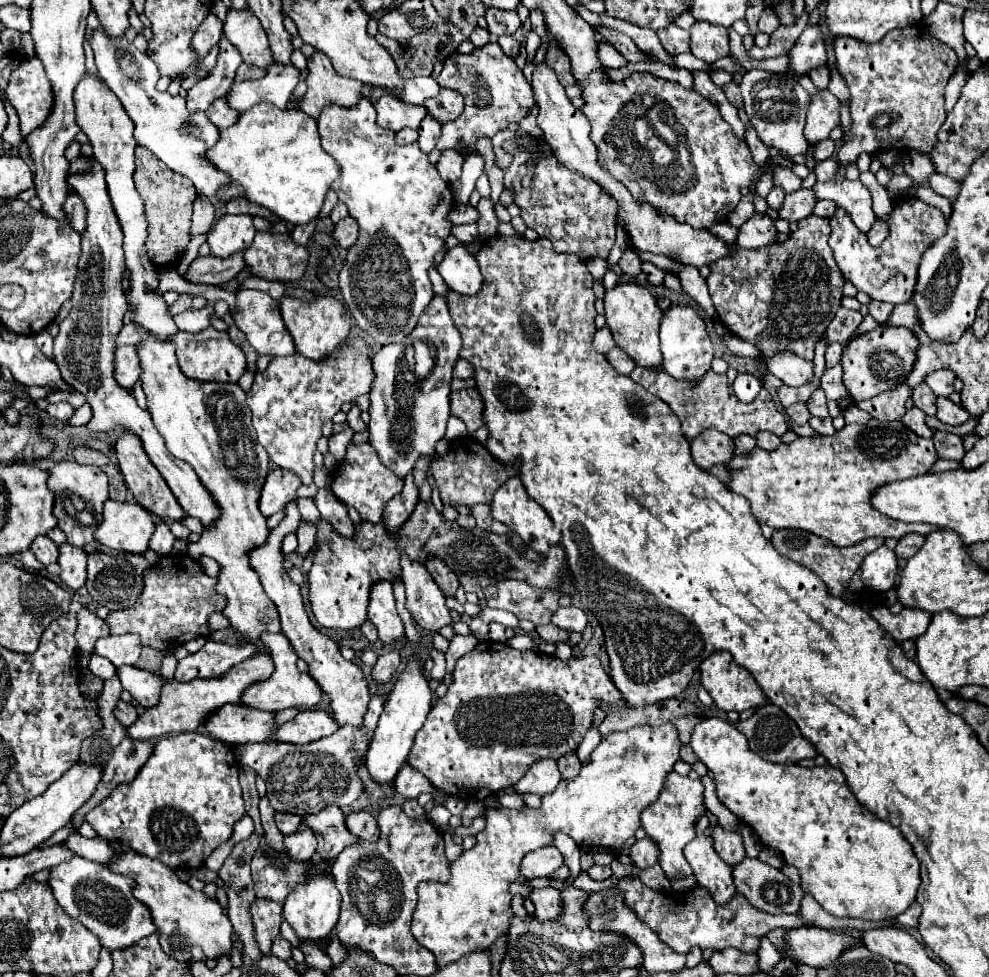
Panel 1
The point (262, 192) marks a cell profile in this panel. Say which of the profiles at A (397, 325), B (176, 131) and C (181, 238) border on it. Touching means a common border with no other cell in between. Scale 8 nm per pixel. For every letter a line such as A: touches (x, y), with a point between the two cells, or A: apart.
A: touches (328, 154)
B: touches (214, 165)
C: apart

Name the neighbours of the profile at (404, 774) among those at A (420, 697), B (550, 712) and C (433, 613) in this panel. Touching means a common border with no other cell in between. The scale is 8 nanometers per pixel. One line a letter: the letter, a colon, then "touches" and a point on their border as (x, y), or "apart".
A: touches (398, 772)
B: touches (421, 773)
C: apart

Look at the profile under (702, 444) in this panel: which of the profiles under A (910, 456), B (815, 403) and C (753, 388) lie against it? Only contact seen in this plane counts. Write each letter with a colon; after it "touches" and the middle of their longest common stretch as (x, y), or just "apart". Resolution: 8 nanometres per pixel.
A: touches (730, 458)
B: apart
C: apart

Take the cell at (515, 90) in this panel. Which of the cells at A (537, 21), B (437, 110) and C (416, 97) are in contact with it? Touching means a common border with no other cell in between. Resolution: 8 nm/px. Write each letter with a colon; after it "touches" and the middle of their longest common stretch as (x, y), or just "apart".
A: apart
B: touches (463, 103)
C: touches (438, 83)

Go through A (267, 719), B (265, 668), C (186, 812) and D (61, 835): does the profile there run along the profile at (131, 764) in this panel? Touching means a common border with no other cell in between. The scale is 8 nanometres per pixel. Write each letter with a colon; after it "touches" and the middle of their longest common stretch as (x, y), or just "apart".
A: apart
B: touches (140, 740)
C: touches (122, 784)
D: touches (72, 827)

